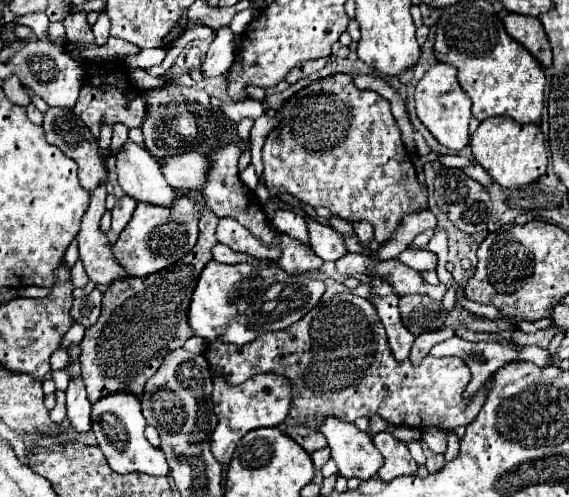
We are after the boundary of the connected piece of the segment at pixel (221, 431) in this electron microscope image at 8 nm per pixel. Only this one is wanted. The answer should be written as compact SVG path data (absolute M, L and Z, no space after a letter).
M276 373L256 375L236 387L228 385L224 377L214 377L212 401L214 401L214 413L218 417L218 427L212 433L212 453L222 465L228 465L232 461L232 453L238 441L248 431L258 427L276 427L286 419L292 403L292 387L286 377L280 377Z

